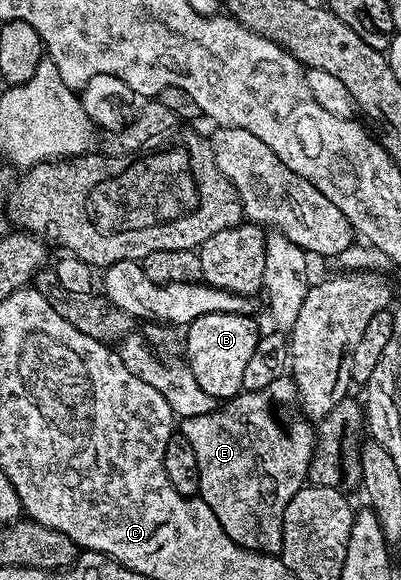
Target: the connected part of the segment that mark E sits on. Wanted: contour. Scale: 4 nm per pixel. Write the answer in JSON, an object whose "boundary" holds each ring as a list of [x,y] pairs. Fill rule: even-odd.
{"boundary":[[[288,374],[264,389],[242,391],[211,413],[180,420],[179,433],[191,441],[199,461],[199,497],[240,547],[277,555],[283,541],[283,513],[309,478],[315,427],[301,414],[297,386]]]}

